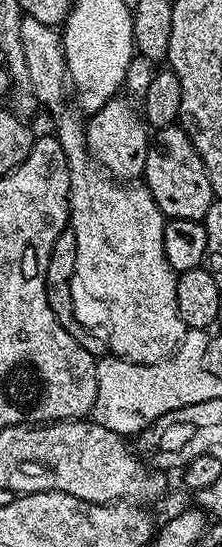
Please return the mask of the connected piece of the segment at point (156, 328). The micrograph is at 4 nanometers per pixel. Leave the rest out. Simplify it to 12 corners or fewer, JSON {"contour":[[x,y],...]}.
{"contour":[[71,112],[69,307],[110,355],[160,364],[185,325],[162,210],[104,174]]}

